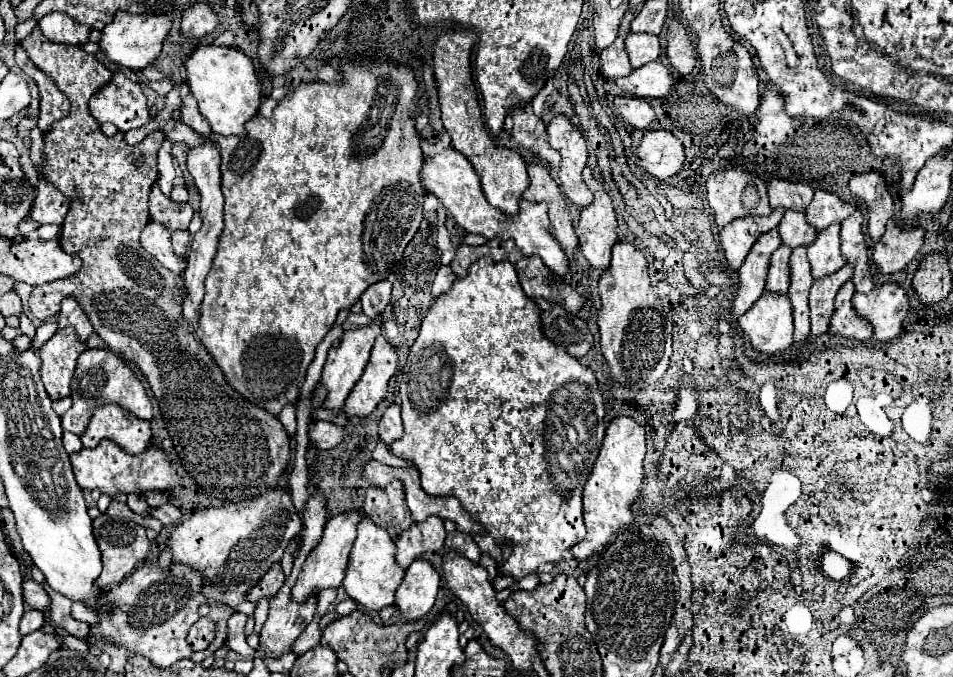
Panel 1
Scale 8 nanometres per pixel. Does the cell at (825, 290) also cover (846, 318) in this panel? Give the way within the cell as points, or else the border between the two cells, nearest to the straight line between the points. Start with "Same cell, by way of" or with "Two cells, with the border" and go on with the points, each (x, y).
Two cells, with the border (829, 332), (829, 324), (831, 323), (833, 312), (835, 312), (836, 295), (844, 286), (844, 283), (851, 280)

